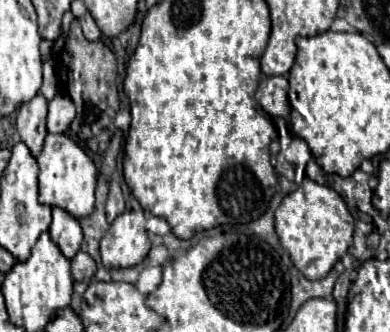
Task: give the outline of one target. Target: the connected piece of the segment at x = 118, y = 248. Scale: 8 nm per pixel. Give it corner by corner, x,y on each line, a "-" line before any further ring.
142,210
120,214
100,242
102,262
108,268
128,268
140,264
150,252
146,218

